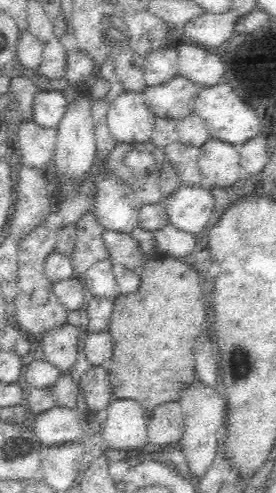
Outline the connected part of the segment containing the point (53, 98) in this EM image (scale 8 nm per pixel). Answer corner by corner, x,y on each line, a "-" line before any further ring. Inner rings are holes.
39,91
33,100
35,121
48,127
58,126
68,110
70,98
61,91

